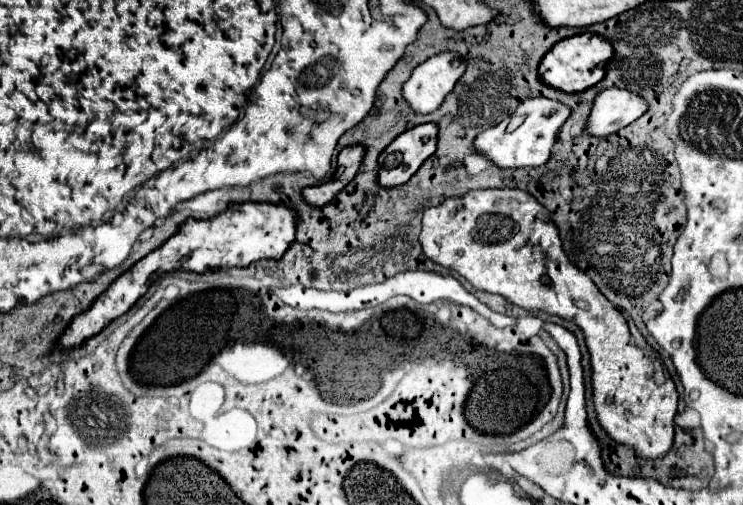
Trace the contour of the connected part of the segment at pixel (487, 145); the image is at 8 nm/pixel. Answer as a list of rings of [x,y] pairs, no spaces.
[[[529,98],[529,100],[521,102],[515,110],[515,116],[525,116],[523,124],[513,132],[505,130],[507,124],[509,124],[509,118],[505,118],[497,126],[491,126],[489,130],[481,132],[475,138],[475,142],[473,142],[475,152],[487,156],[497,168],[541,166],[549,160],[551,146],[557,140],[557,130],[569,118],[569,114],[571,114],[571,110],[567,106],[563,106],[561,102],[555,102],[555,100],[549,100],[549,98]]]

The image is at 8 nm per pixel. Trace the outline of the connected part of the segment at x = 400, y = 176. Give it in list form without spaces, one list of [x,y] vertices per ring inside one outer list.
[[[421,124],[405,130],[379,154],[377,182],[383,188],[405,184],[435,152],[437,126]]]

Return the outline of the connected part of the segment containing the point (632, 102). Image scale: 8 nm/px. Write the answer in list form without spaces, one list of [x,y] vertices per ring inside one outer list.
[[[607,88],[599,92],[593,102],[591,114],[587,116],[585,134],[605,138],[637,120],[645,110],[647,102],[641,96],[629,90]]]

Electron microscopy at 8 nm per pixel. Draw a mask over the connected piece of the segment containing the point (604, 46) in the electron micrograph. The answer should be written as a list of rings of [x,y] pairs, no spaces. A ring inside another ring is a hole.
[[[577,34],[571,38],[565,38],[557,42],[541,60],[539,64],[539,76],[541,82],[549,88],[573,94],[573,92],[583,92],[591,86],[595,86],[603,76],[605,76],[605,64],[613,56],[611,44],[597,36],[597,34]]]

